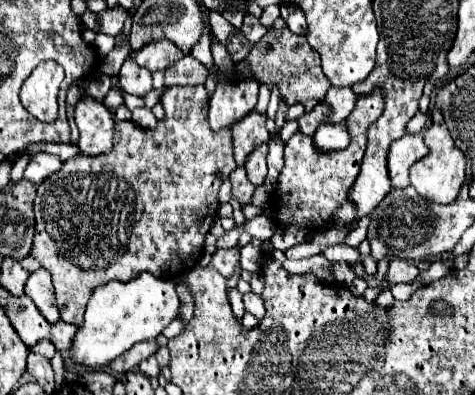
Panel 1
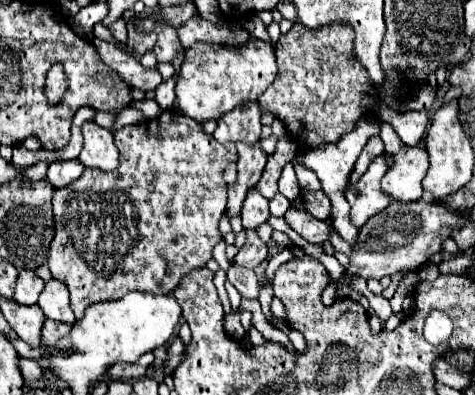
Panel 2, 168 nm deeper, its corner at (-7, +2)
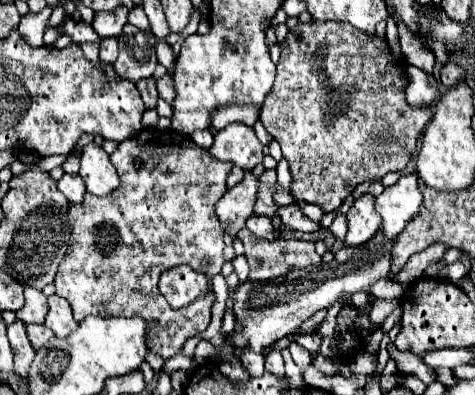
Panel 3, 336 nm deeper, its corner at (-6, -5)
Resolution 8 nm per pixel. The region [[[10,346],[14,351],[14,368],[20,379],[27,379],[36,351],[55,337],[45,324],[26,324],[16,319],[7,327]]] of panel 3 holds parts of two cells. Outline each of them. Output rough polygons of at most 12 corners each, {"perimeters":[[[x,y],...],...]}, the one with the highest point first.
{"perimeters":[[[16,319],[7,327],[14,351],[14,368],[27,379],[36,350],[26,323]],[[26,324],[28,338],[40,350],[55,337],[45,324]]]}

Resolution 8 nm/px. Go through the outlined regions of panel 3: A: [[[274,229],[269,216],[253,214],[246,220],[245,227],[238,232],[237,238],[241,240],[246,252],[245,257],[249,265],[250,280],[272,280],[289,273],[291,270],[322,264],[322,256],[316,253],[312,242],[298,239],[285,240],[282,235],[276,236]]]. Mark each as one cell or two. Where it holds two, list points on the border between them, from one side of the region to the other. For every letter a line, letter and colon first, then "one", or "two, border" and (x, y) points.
A: two, border (245, 226), (257, 237), (270, 240), (276, 236)

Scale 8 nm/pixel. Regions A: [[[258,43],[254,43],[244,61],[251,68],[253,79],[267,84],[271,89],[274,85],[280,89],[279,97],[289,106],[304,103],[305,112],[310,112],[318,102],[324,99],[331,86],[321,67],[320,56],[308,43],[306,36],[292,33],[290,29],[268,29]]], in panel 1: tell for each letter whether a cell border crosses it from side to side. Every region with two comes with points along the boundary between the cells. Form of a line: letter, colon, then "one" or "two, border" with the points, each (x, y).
A: one

